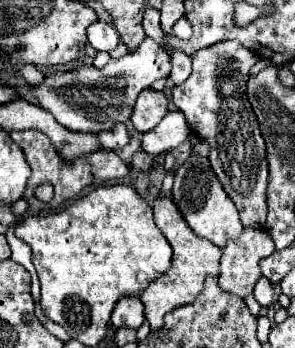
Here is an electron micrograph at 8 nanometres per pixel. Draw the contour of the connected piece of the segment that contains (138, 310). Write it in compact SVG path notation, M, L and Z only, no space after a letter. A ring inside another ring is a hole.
M121 298L121 302L115 304L113 308L113 314L111 314L111 326L117 330L117 328L141 328L141 324L145 322L145 316L143 316L143 306L137 298Z

